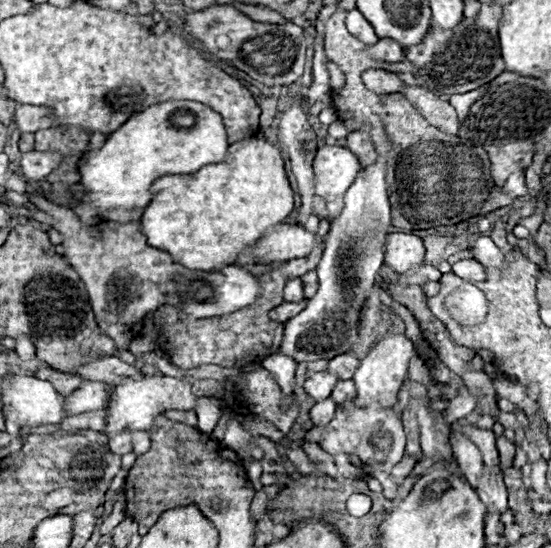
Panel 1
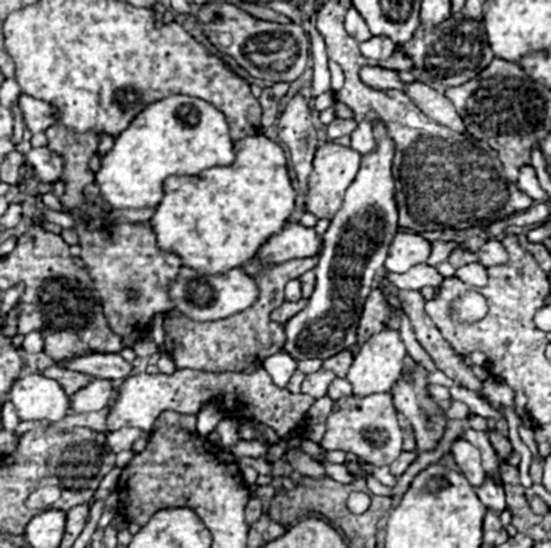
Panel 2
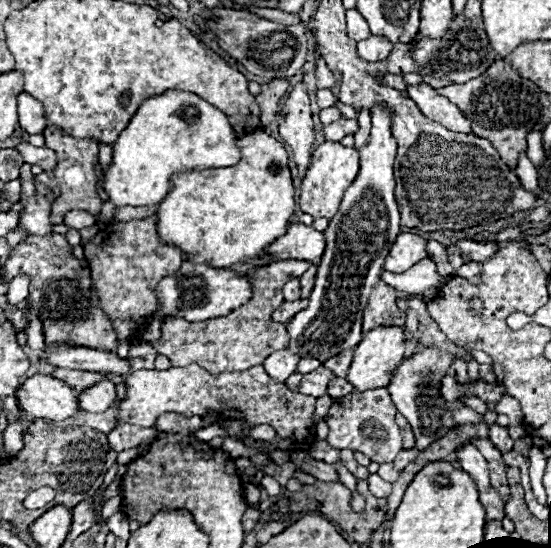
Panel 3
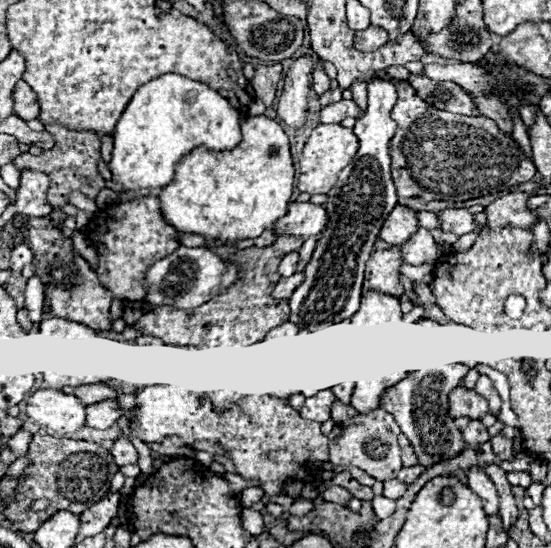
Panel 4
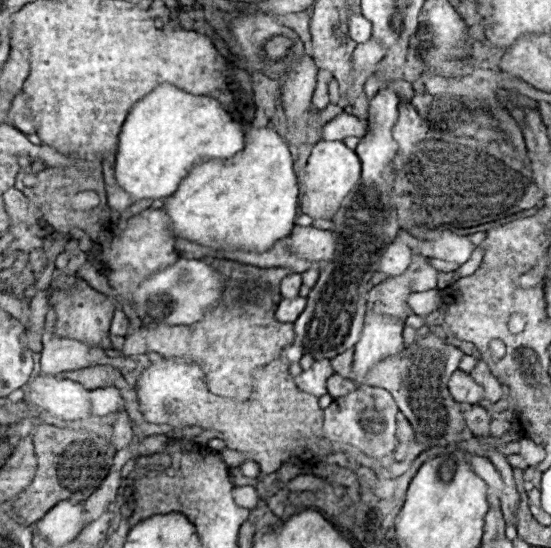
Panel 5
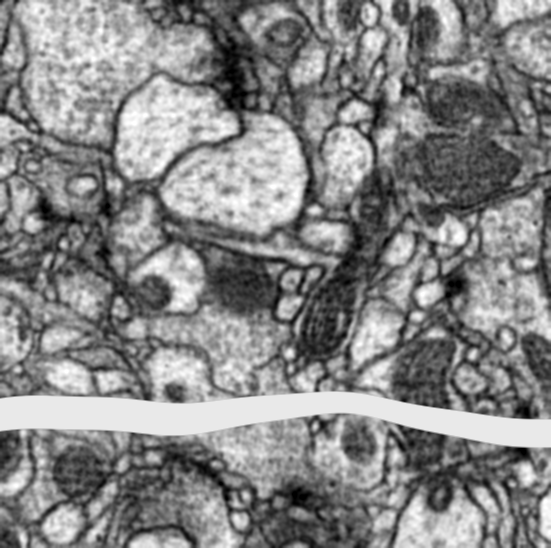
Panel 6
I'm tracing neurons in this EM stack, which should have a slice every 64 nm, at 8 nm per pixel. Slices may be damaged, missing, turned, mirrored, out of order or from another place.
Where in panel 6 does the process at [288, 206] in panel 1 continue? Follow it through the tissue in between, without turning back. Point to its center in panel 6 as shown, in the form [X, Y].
[248, 183]

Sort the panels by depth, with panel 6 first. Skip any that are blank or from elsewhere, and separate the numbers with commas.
6, 5, 4, 3, 2, 1

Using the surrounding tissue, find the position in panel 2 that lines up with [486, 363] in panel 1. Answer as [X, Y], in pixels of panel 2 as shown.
[477, 366]

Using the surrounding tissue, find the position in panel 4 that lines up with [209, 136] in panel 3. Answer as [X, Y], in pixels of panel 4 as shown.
[208, 123]

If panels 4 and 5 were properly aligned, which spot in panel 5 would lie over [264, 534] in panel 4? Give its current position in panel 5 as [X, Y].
[261, 509]

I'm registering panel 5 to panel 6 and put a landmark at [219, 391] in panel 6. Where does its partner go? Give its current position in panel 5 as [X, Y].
[216, 397]

